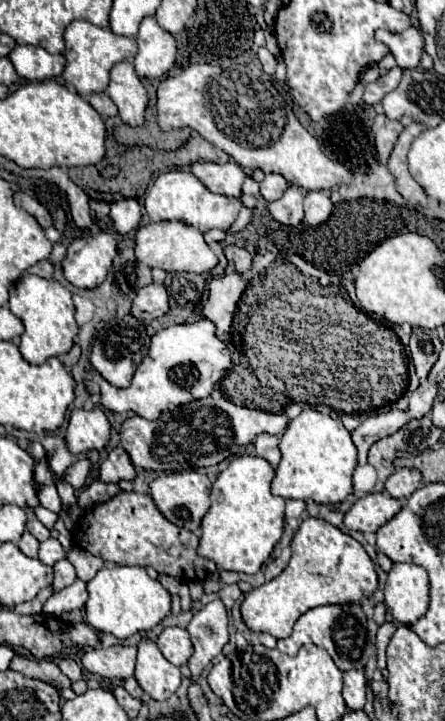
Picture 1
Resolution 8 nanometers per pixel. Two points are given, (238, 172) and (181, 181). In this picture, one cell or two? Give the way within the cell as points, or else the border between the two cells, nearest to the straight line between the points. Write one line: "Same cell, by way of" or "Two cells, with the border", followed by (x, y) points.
Two cells, with the border (191, 171), (212, 193), (240, 198)

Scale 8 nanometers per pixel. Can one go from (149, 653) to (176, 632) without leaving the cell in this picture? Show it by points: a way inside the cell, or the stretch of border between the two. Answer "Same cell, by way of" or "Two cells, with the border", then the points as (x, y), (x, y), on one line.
Two cells, with the border (155, 641), (162, 655), (170, 663), (180, 668)

